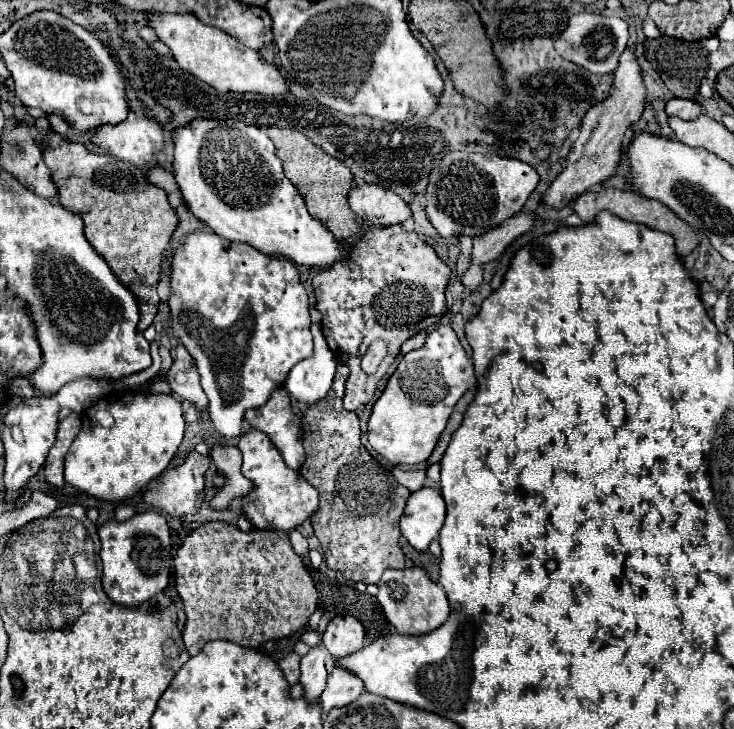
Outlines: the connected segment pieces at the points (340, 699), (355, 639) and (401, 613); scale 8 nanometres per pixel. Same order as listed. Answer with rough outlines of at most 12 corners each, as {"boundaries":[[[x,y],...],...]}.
{"boundaries":[[[334,666],[322,692],[324,712],[346,706],[364,692],[364,682]],[[336,616],[322,634],[334,660],[364,646],[364,626]],[[420,566],[386,568],[378,602],[400,634],[448,618],[440,584]]]}

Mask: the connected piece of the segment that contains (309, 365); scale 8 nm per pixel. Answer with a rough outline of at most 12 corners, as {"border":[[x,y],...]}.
{"border":[[320,332],[314,354],[290,370],[284,388],[298,402],[326,396],[338,366]]}

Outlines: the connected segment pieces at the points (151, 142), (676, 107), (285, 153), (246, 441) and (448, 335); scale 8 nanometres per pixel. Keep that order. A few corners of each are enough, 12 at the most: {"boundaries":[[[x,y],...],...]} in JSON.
{"boundaries":[[[138,98],[126,120],[104,124],[90,144],[148,176],[164,130]],[[688,98],[666,102],[666,114],[682,120],[702,116],[702,104]],[[270,128],[308,212],[344,242],[360,224],[350,168],[296,130]],[[260,430],[238,448],[254,482],[244,514],[288,532],[318,506],[318,492]],[[452,326],[390,376],[368,442],[394,466],[432,454],[476,384]]]}

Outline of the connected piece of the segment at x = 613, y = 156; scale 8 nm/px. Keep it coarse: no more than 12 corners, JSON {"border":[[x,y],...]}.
{"border":[[624,50],[612,96],[586,112],[566,170],[542,196],[562,210],[616,174],[622,138],[644,111]]}

